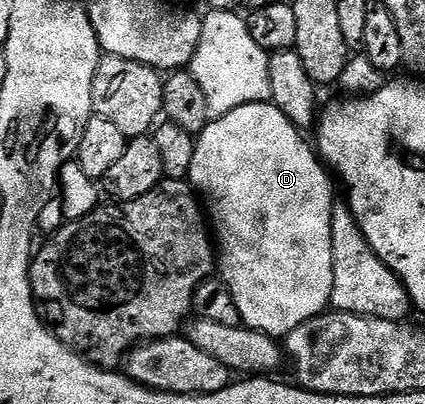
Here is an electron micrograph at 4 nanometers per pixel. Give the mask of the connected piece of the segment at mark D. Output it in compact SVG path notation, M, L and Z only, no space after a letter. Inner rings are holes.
M271 101L264 103L248 103L226 115L216 116L195 139L195 157L191 161L188 182L203 200L216 246L219 248L219 278L227 285L231 297L235 301L235 309L239 309L242 324L253 331L262 331L265 335L284 337L299 325L326 314L333 297L333 250L331 249L331 221L333 220L333 183L330 172L319 158L304 134L298 131L279 108Z

